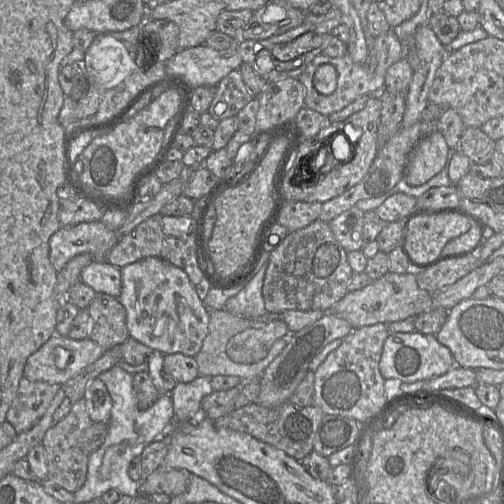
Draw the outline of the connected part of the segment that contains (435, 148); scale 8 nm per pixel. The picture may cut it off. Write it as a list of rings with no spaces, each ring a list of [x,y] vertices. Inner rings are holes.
[[[436,131],[421,139],[411,152],[405,167],[404,180],[411,186],[420,186],[441,172],[446,164],[449,146]]]

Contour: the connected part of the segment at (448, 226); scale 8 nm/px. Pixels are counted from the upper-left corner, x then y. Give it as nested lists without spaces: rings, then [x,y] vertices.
[[[459,214],[418,216],[407,224],[403,250],[417,263],[433,262],[444,256],[441,252],[449,241],[463,235],[470,227],[470,222]]]

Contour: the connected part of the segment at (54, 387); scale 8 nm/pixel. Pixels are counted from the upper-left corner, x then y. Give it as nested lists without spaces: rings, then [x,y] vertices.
[[[23,376],[20,380],[17,394],[7,412],[6,421],[14,427],[17,434],[28,431],[44,415],[60,387],[61,384],[32,381]]]

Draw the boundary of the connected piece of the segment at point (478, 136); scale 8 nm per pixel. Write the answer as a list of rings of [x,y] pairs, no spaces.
[[[466,127],[459,143],[458,151],[469,158],[471,164],[491,163],[495,147],[492,140],[481,128]]]

